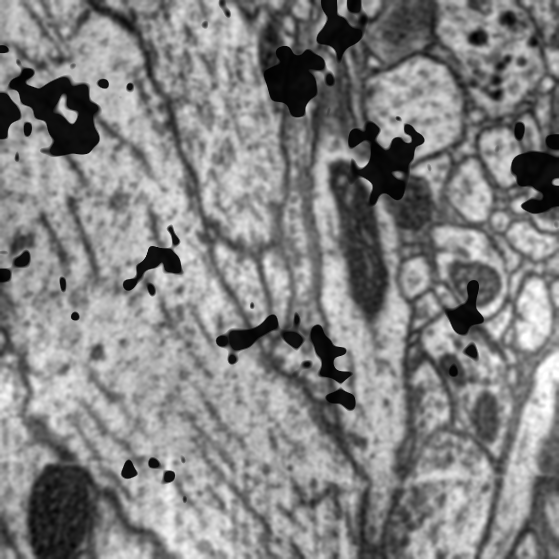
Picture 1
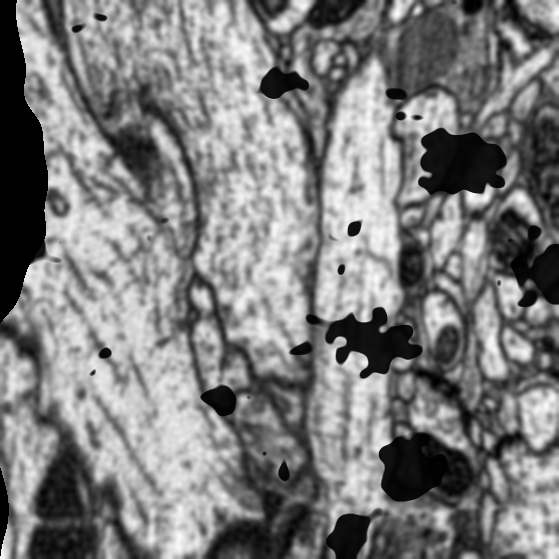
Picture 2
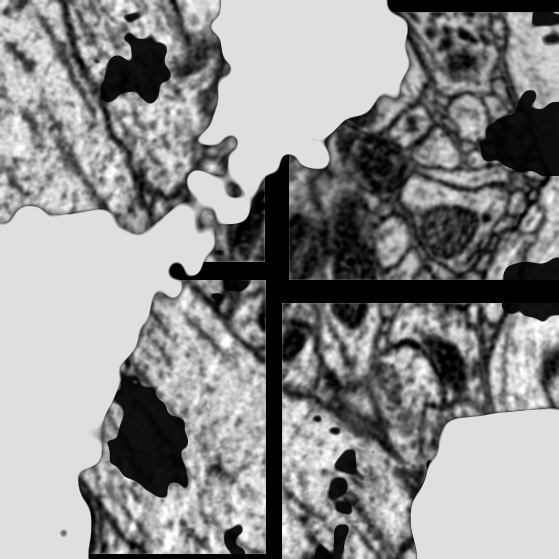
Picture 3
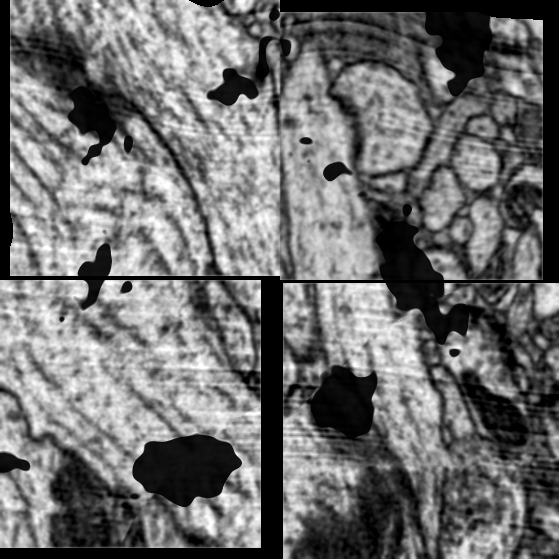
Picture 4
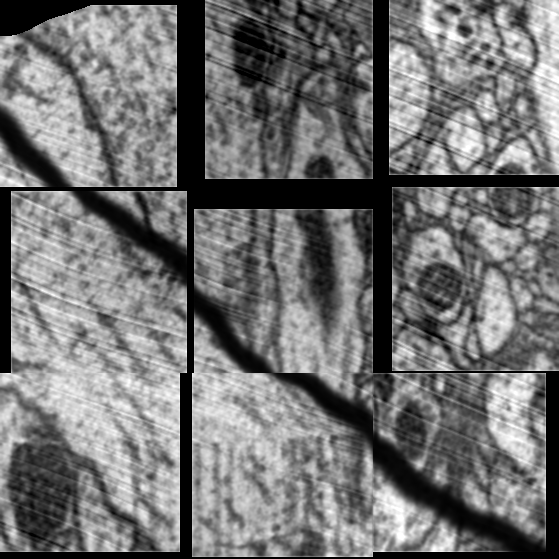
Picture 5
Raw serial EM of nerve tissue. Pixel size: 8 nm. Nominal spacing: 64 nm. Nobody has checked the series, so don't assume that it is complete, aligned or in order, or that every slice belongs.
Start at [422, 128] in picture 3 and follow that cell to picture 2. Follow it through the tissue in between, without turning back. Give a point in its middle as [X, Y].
[409, 217]

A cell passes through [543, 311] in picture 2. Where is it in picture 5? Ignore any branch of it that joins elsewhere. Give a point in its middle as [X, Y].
[529, 259]

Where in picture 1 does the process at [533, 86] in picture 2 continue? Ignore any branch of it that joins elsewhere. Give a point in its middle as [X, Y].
[543, 107]

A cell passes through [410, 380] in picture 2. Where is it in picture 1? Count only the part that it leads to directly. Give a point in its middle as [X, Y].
[428, 309]

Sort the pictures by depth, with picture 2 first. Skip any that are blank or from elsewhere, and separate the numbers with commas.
2, 4, 5, 1, 3

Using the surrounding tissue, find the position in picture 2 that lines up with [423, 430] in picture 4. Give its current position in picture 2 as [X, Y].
[371, 481]

